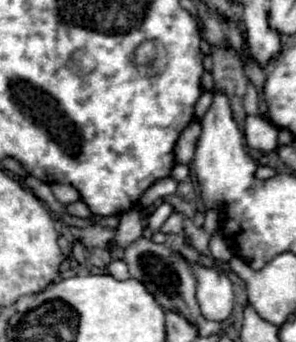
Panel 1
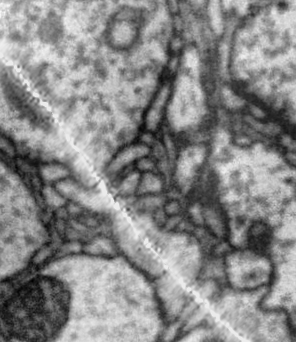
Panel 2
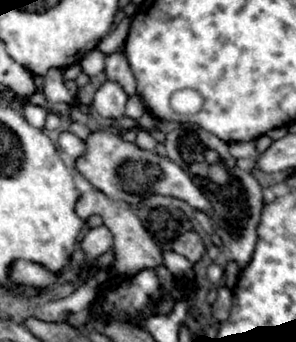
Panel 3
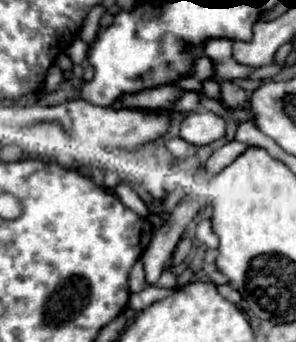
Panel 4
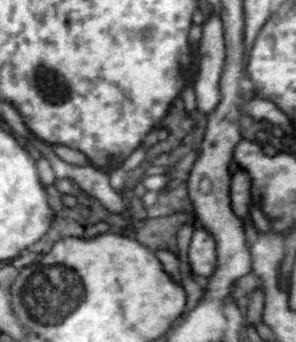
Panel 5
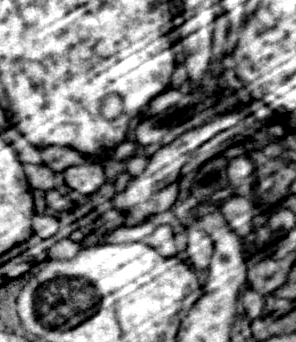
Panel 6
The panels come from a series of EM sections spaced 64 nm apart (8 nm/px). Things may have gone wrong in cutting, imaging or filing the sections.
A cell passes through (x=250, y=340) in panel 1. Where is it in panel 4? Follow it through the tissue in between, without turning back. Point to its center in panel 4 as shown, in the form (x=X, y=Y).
(x=268, y=36)

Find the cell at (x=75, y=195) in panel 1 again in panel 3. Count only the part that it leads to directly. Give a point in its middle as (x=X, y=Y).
(x=117, y=67)

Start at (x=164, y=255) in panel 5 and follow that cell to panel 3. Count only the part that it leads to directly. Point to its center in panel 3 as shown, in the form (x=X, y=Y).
(x=133, y=250)

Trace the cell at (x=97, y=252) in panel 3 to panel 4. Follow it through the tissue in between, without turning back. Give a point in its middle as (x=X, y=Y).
(x=207, y=127)

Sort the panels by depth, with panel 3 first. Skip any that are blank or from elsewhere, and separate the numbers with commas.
3, 6, 5, 4, 2, 1

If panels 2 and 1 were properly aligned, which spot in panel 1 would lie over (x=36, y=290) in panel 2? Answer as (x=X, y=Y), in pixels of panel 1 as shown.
(x=52, y=309)

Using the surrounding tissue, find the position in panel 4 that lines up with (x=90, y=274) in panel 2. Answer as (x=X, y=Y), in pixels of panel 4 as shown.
(x=238, y=238)

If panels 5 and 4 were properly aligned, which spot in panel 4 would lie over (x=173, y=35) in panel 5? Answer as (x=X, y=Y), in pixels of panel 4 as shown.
(x=6, y=179)

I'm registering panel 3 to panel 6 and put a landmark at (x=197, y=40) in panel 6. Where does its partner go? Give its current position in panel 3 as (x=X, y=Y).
(x=282, y=154)

